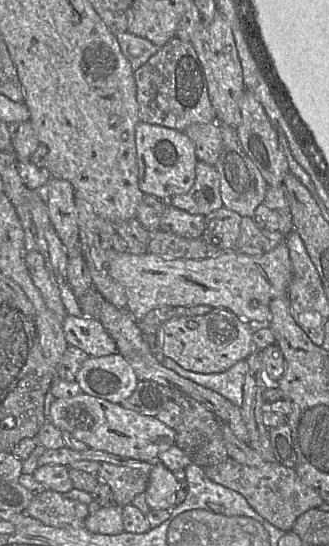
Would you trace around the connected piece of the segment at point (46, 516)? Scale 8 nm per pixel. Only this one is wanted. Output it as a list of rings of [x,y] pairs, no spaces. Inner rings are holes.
[[[45,490],[36,494],[24,514],[55,528],[82,522],[89,515],[88,505],[65,497],[62,493]]]

